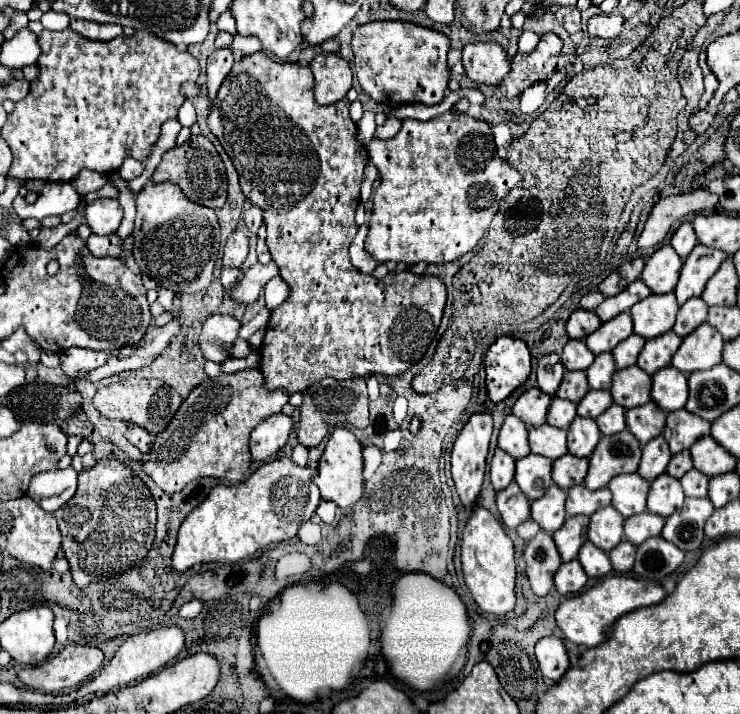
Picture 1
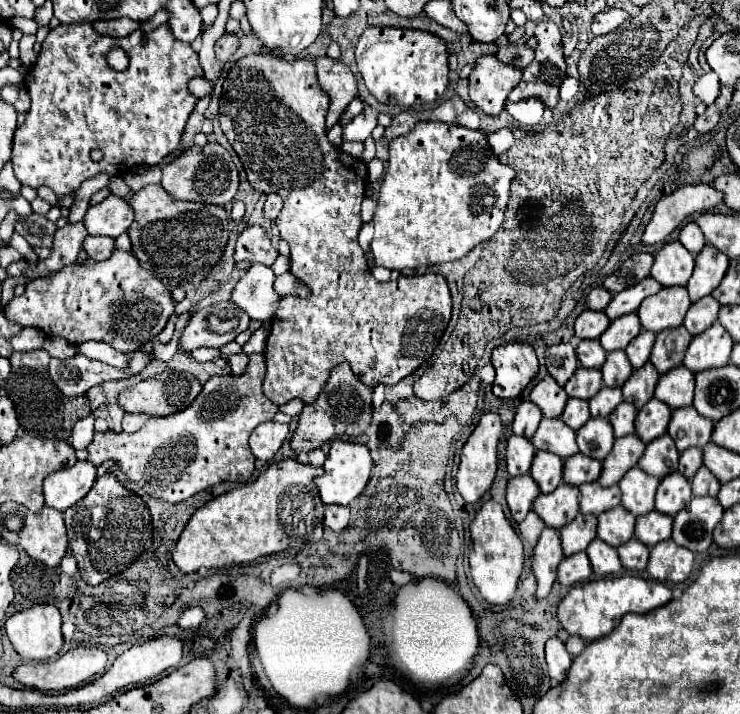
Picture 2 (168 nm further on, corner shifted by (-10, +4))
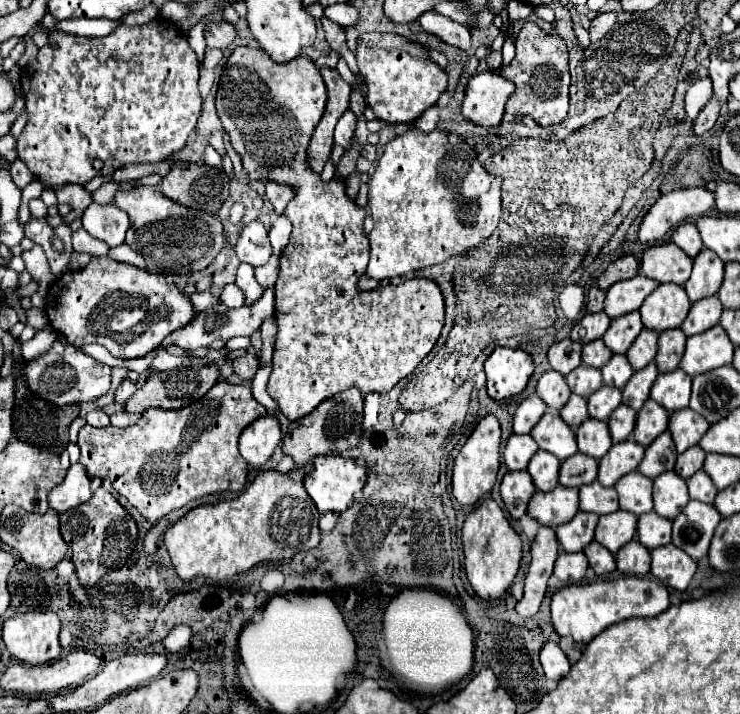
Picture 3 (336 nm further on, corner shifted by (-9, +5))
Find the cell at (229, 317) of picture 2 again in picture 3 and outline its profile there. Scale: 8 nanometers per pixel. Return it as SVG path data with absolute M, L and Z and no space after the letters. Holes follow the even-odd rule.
M267 289L265 295L253 305L253 307L239 307L239 309L229 309L227 305L215 305L209 307L201 313L197 313L197 319L193 319L193 323L189 323L189 327L181 327L181 331L173 331L173 335L169 335L169 339L165 339L163 347L167 349L169 345L177 345L185 351L195 351L201 347L207 347L209 343L221 339L221 341L229 341L235 335L251 335L257 329L257 323L267 315L273 315L273 289Z

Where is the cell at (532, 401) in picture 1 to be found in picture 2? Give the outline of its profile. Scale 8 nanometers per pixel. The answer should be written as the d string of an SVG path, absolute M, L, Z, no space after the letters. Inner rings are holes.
M546 376L534 386L534 390L530 392L530 400L542 410L546 418L558 418L564 410L568 396L552 376Z

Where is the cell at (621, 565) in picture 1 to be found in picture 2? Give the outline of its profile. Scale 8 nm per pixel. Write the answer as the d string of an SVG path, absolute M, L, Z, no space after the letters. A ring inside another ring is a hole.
M632 538L626 544L618 548L618 556L622 560L622 566L628 570L644 570L646 560L648 560L648 546L642 544L640 540Z

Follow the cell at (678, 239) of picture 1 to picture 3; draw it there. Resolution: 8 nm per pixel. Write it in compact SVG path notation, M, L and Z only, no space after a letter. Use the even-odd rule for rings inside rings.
M683 223L681 227L677 227L673 233L673 243L683 249L691 259L703 249L701 237L697 235L697 227L693 223Z

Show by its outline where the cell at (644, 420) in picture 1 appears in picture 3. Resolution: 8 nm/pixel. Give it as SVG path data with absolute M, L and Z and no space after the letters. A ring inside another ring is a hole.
M647 399L645 407L637 413L633 439L639 445L649 447L655 441L655 437L667 429L667 419L669 419L669 413L659 403L653 403L653 399Z

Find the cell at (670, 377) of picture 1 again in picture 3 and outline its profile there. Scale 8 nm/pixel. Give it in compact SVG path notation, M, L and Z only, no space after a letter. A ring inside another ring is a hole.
M677 369L673 373L661 373L651 387L651 399L667 411L685 409L691 397L691 377Z

